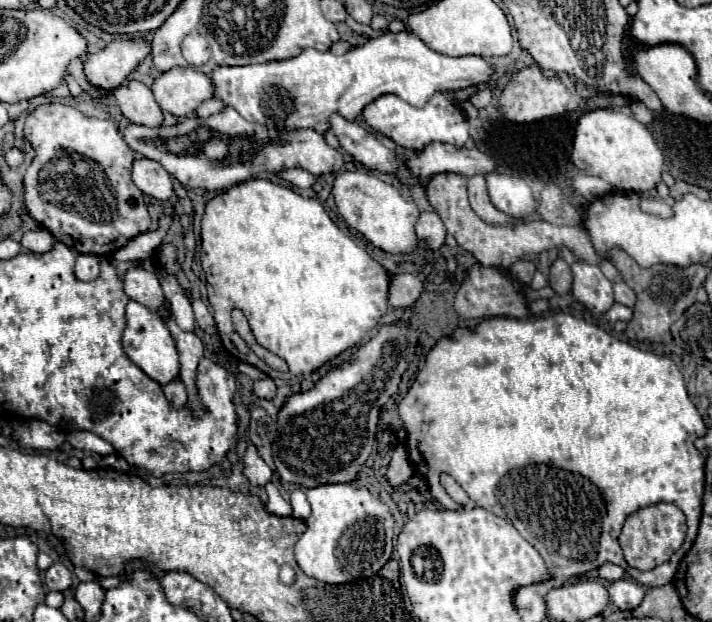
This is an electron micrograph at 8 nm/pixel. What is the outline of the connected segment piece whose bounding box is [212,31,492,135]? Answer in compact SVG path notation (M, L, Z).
M388 31L382 37L368 39L364 45L352 47L344 55L306 49L300 57L288 61L216 67L212 81L216 85L216 97L232 105L246 121L264 127L284 127L286 131L314 129L324 135L330 131L332 113L340 113L346 121L356 121L364 107L380 95L392 93L414 107L424 107L434 93L486 83L490 73L492 67L482 57L448 57L432 51L410 31Z

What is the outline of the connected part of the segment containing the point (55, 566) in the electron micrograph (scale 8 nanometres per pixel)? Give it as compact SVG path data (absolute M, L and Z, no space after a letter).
M54 561L44 573L44 581L50 591L66 591L72 585L72 573L62 561Z

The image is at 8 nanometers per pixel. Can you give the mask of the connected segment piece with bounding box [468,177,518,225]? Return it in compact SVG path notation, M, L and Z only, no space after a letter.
M470 177L468 179L468 197L470 197L470 205L472 205L474 213L482 221L486 221L490 225L512 225L512 223L518 221L516 217L508 217L506 213L498 211L490 203L490 197L488 197L488 191L486 191L486 179L484 177Z

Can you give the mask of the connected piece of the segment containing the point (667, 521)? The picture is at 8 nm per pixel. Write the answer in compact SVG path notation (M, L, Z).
M656 503L644 509L638 509L636 513L632 513L626 523L624 529L620 533L620 545L624 551L624 559L630 567L640 569L640 571L650 571L656 569L658 565L666 563L674 551L678 551L684 543L686 537L686 517L680 509L676 509L676 505L670 503Z

